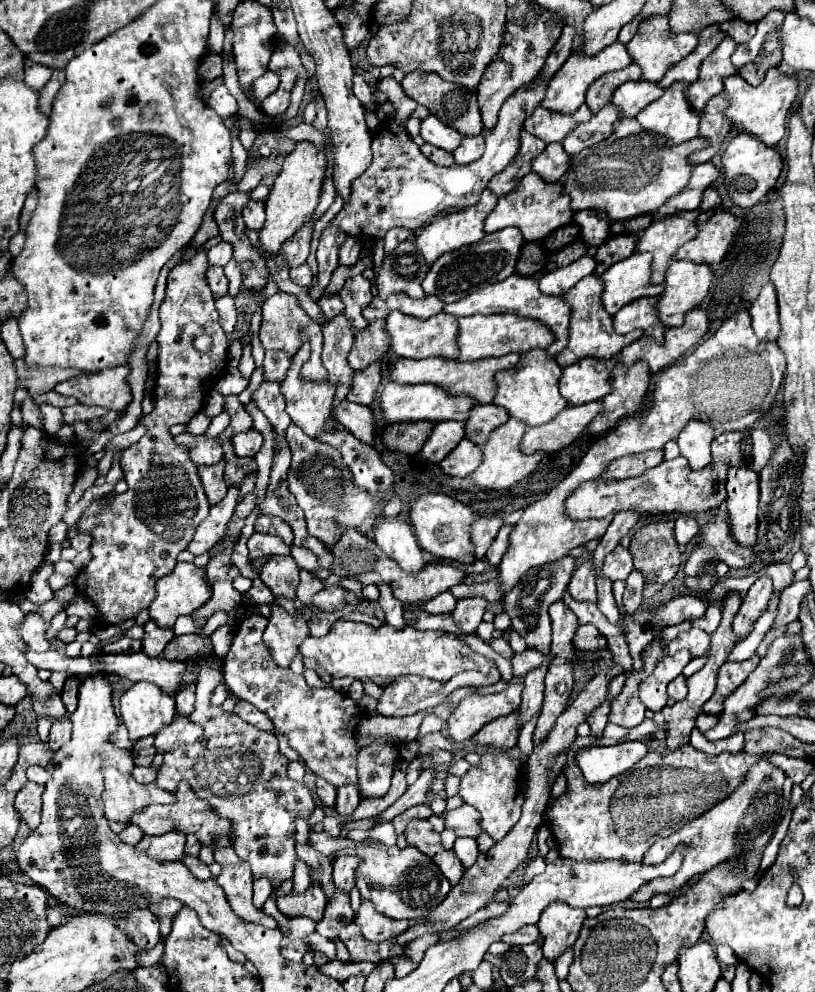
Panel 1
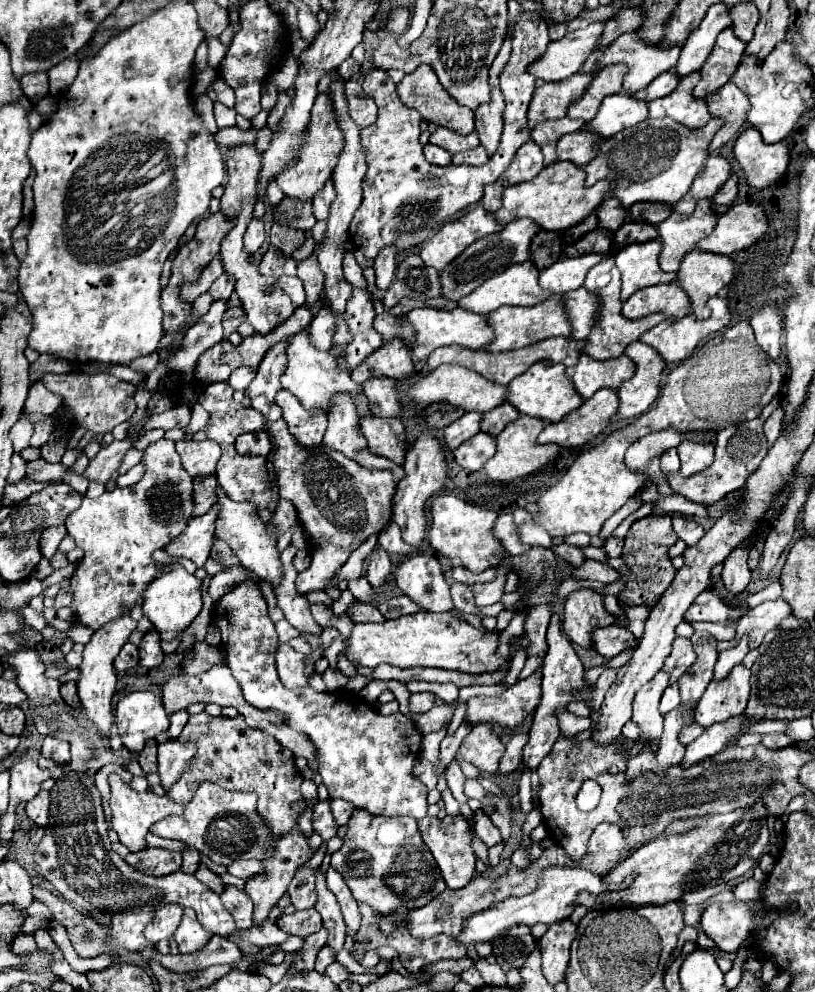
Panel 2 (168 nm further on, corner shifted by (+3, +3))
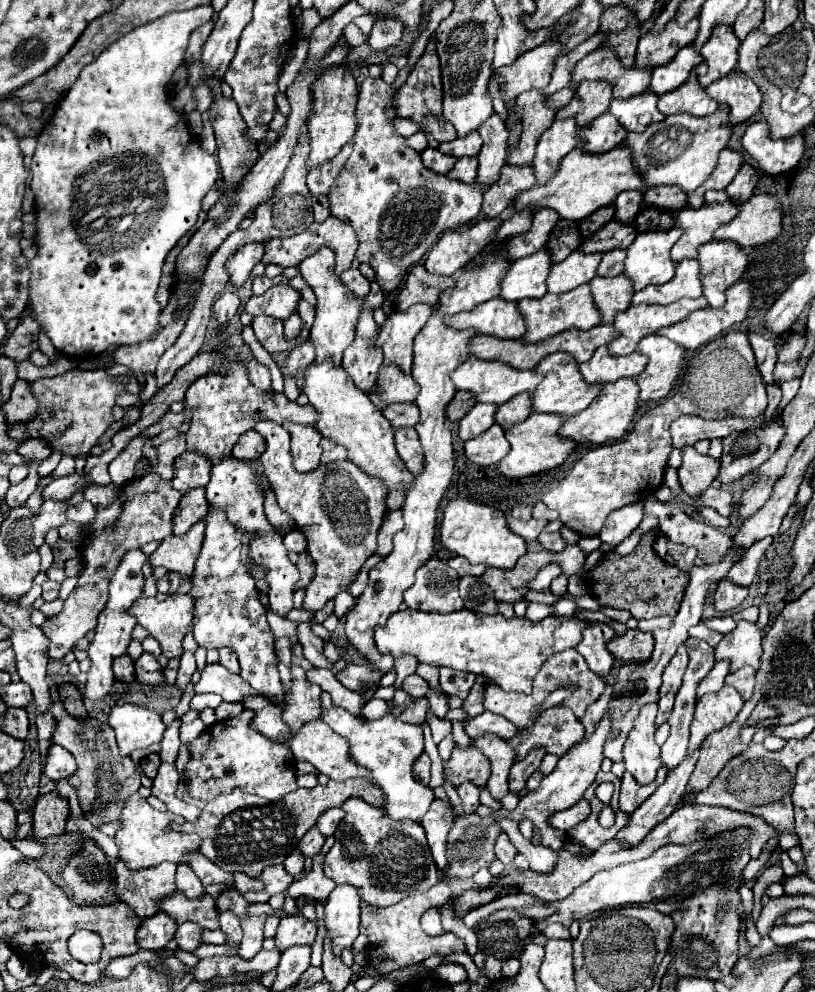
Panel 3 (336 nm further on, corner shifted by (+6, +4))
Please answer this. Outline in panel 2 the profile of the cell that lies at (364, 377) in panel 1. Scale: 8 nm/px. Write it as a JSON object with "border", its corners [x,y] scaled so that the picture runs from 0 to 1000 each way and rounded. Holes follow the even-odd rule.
{"border":[[[455,380],[443,388],[443,396],[453,404],[453,414],[465,420],[487,420],[492,404],[487,400],[485,384],[477,380]]]}

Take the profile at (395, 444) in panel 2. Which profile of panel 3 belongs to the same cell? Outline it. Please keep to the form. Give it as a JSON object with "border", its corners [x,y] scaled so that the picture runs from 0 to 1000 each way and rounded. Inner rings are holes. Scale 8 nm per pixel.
{"border":[[[508,431],[486,433],[486,452],[498,472],[506,478],[515,478],[520,472],[520,458],[518,458],[518,450]]]}

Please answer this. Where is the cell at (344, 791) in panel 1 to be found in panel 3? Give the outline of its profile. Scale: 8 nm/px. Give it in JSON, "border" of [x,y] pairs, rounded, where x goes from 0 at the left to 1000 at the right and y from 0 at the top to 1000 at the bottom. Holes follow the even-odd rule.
{"border":[[[407,815],[405,819],[398,819],[398,821],[390,825],[390,829],[388,829],[390,837],[395,839],[395,843],[400,843],[400,845],[407,843],[407,841],[412,839],[420,823],[422,823],[422,819],[420,819],[417,815]]]}

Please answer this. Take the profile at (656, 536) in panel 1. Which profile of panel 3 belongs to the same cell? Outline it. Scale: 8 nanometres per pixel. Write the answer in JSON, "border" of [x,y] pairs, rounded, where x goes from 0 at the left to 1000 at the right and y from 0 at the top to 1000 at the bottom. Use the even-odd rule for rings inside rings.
{"border":[[[793,536],[785,542],[785,548],[771,558],[758,560],[756,556],[744,556],[736,569],[729,575],[717,577],[717,587],[729,603],[741,611],[771,615],[778,623],[807,623],[807,621],[829,621],[839,595],[847,587],[847,579],[829,571],[820,571],[802,556],[802,536]]]}

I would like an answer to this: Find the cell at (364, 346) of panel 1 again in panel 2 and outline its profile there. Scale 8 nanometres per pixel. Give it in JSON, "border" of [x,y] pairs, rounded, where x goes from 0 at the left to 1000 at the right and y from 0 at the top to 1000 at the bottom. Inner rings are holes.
{"border":[[[480,342],[470,346],[463,354],[458,354],[443,368],[431,374],[431,382],[443,388],[453,380],[480,380],[497,384],[507,376],[504,356],[490,342]]]}

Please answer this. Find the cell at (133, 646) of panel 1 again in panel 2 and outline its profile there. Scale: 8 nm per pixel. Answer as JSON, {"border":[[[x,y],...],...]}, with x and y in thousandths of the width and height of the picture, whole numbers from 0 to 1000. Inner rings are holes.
{"border":[[[156,646],[156,648],[151,650],[151,654],[146,656],[146,660],[141,662],[141,674],[144,674],[144,676],[158,676],[158,674],[163,674],[168,668],[171,668],[168,652]]]}

